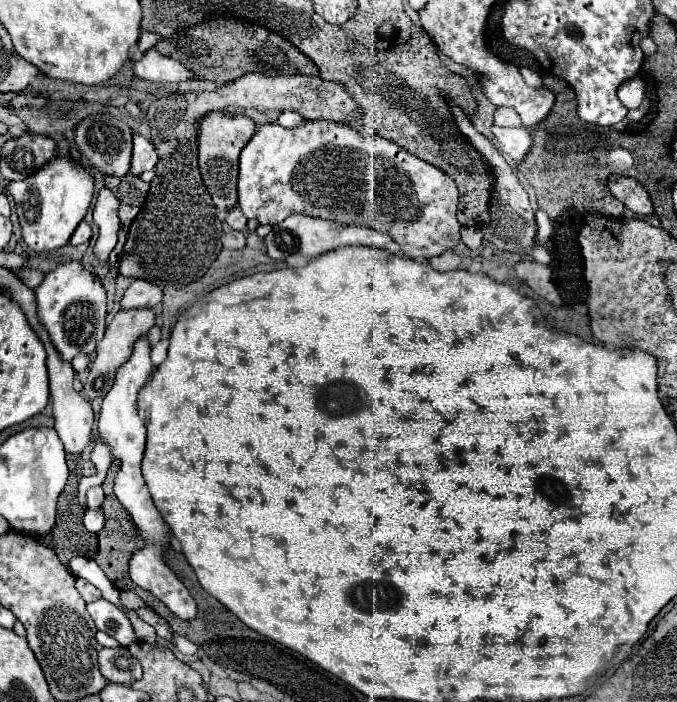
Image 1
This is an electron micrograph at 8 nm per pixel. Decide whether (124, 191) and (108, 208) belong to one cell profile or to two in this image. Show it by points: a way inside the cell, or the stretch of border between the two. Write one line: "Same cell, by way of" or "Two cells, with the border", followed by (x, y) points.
Two cells, with the border (106, 187), (119, 200), (118, 214), (121, 222), (118, 241), (110, 254), (109, 261)

